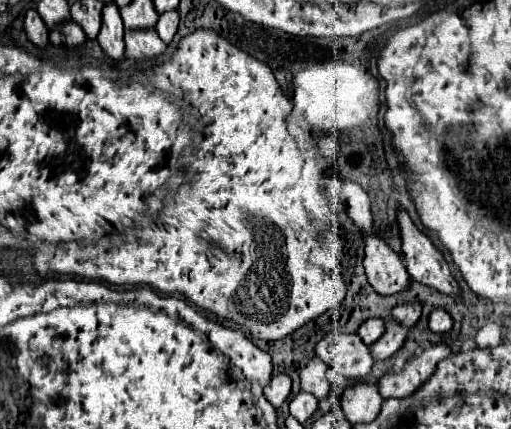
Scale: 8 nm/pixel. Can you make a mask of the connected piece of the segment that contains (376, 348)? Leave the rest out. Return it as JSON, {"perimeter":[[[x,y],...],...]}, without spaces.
{"perimeter":[[[394,319],[386,321],[386,333],[370,345],[370,355],[374,361],[384,361],[390,359],[406,341],[406,329],[402,329]]]}

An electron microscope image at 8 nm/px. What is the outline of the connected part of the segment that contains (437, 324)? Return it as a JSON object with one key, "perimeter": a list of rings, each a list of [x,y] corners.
{"perimeter":[[[434,309],[432,315],[430,315],[430,323],[428,325],[430,325],[430,329],[434,333],[448,333],[452,329],[452,317],[442,309]]]}

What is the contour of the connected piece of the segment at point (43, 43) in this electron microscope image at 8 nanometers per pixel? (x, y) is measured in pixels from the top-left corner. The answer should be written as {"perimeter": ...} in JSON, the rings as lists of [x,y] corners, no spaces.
{"perimeter":[[[30,9],[26,13],[24,29],[26,29],[26,35],[34,47],[38,47],[38,49],[48,47],[48,27],[44,25],[44,21],[40,19],[40,15],[34,9]]]}

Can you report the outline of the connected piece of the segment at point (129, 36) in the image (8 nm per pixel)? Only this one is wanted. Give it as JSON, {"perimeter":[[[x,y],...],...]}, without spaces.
{"perimeter":[[[150,29],[150,31],[126,31],[126,57],[132,61],[146,61],[156,59],[166,51],[166,45],[162,39]]]}

